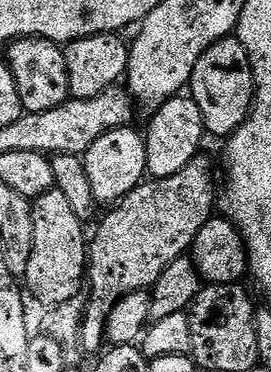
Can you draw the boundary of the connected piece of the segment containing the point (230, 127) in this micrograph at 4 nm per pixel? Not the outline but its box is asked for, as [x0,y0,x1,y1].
[190,37,254,139]

